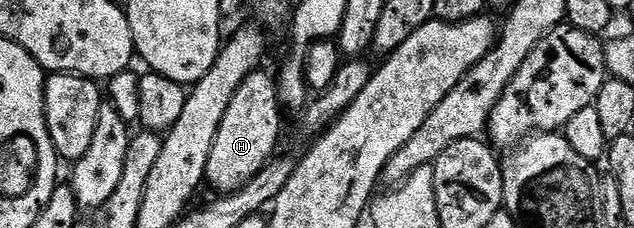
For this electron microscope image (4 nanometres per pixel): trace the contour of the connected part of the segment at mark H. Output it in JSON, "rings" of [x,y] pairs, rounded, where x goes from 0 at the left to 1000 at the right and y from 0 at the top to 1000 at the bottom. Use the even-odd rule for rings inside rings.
{"rings":[[[413,298],[396,316],[396,333],[377,368],[377,404],[371,404],[358,496],[352,504],[352,544],[345,544],[345,596],[339,596],[339,632],[333,632],[323,798],[349,833],[342,842],[350,855],[383,825],[438,671],[446,469],[437,412],[437,342],[424,329],[421,307]]]}

